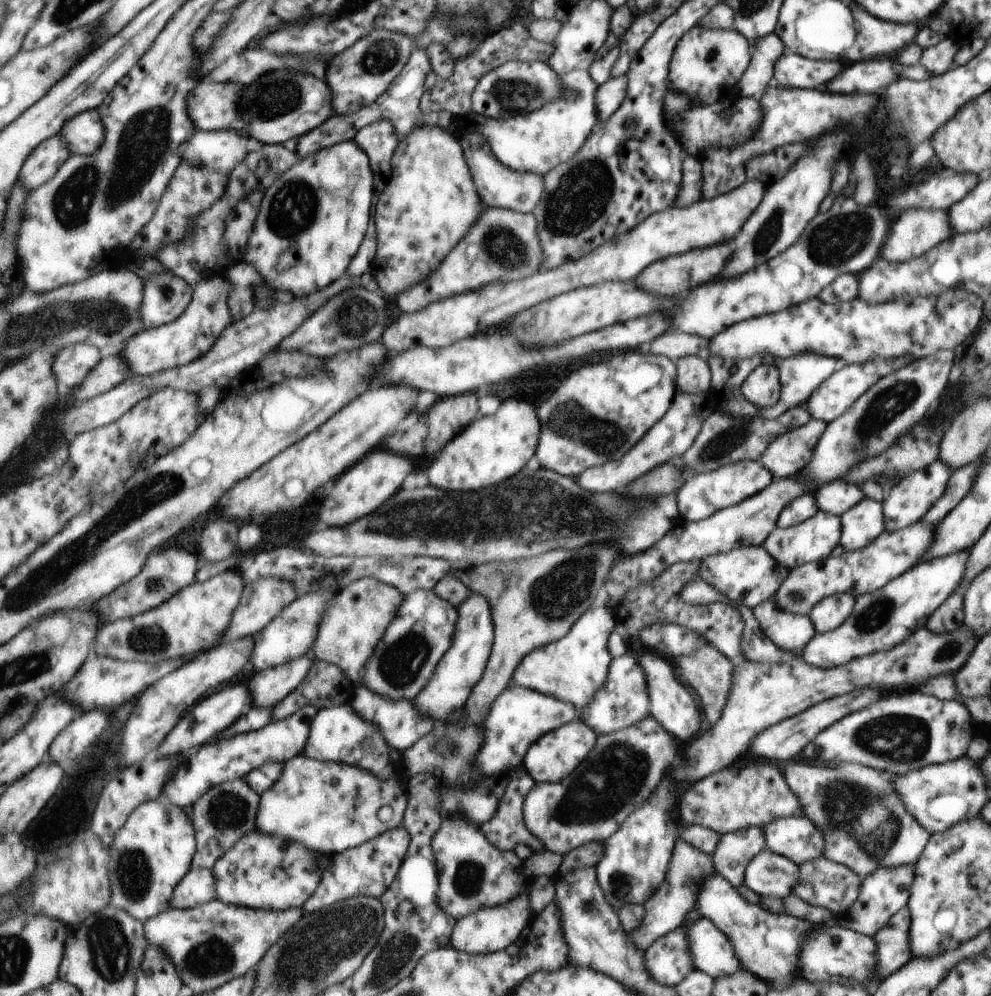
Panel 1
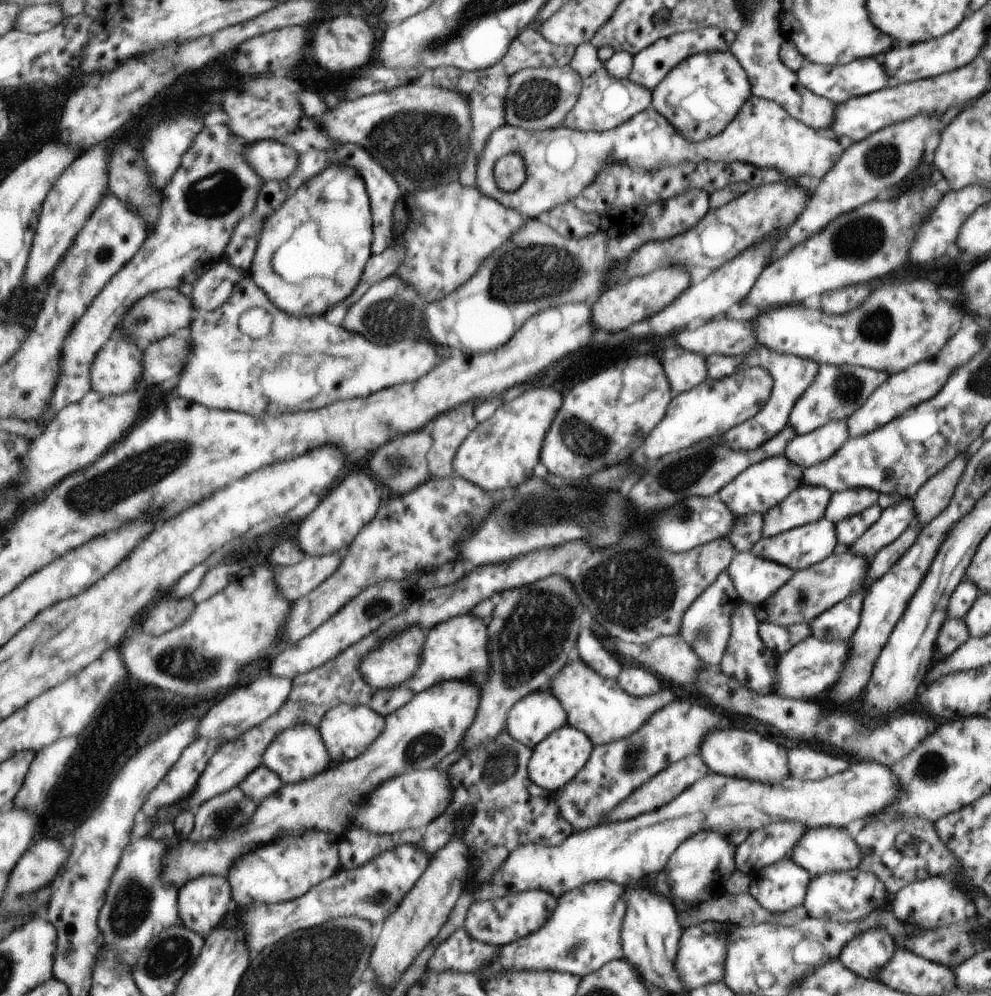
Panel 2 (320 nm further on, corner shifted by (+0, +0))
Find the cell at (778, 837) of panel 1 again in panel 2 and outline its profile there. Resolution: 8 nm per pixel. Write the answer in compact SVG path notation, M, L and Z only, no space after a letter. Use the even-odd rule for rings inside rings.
M822 826L808 829L807 832L794 844L788 858L810 873L811 877L822 874L841 872L857 868L862 860L862 851L859 845L845 829Z

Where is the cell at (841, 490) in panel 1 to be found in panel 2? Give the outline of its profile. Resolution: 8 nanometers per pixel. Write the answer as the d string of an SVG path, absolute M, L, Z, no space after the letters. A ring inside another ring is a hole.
M843 489L830 494L823 518L837 524L877 504L878 494L869 489Z

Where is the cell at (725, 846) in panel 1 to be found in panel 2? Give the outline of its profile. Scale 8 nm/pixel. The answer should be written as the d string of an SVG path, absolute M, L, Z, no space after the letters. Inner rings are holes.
M779 821L751 831L749 836L735 847L736 869L752 874L787 858L794 844L806 832L807 828L799 821Z

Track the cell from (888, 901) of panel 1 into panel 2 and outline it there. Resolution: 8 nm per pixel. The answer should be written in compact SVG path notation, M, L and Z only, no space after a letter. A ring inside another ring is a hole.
M871 930L846 942L838 959L864 979L877 979L896 948L885 930Z

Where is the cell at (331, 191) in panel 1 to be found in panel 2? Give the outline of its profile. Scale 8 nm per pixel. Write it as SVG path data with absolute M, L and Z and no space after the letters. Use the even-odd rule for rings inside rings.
M335 164L291 192L285 204L266 220L248 273L279 308L296 317L325 316L334 306L345 302L359 286L367 263L374 255L374 216L371 216L370 194L363 180L355 168ZM297 230L311 230L321 242L321 272L301 284L284 279L273 266L275 253Z

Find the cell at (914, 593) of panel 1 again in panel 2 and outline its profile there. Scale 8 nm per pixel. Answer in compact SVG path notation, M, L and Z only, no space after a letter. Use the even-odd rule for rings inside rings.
M809 635L797 645L793 645L787 652L775 657L775 690L773 694L782 699L808 699L813 700L825 690L829 690L831 685L837 684L841 680L843 666L850 658L850 640L831 642L830 640L816 639Z

